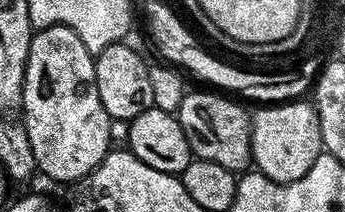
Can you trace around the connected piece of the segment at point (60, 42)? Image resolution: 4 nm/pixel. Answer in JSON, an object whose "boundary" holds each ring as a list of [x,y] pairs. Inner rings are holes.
{"boundary":[[[53,24],[33,33],[23,80],[22,112],[32,154],[38,163],[37,171],[54,180],[81,180],[83,176],[90,175],[111,151],[112,121],[100,102],[94,61],[95,57],[84,46],[82,39],[65,24]]]}

